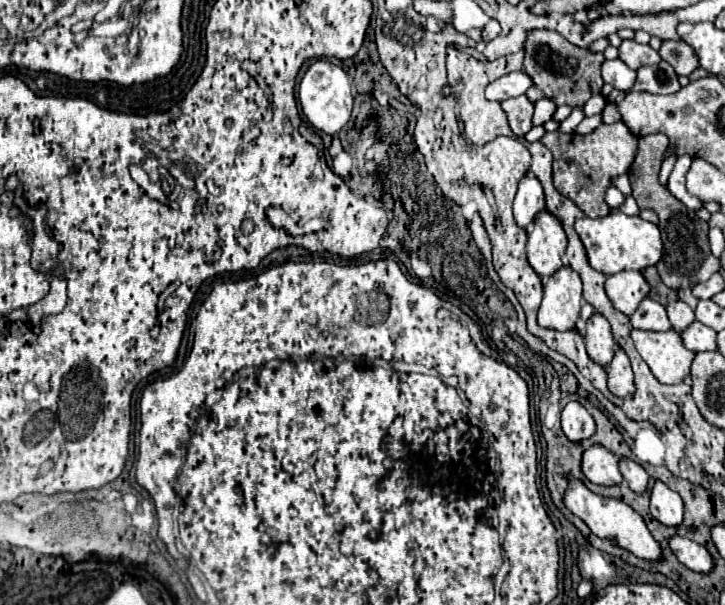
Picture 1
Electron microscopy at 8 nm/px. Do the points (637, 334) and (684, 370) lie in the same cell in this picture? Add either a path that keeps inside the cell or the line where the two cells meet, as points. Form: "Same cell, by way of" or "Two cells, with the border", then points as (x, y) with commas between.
Same cell, by way of (654, 356)

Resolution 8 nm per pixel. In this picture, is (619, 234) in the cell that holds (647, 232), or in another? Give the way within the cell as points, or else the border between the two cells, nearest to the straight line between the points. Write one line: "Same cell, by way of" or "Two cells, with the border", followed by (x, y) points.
Same cell, by way of (633, 233)

